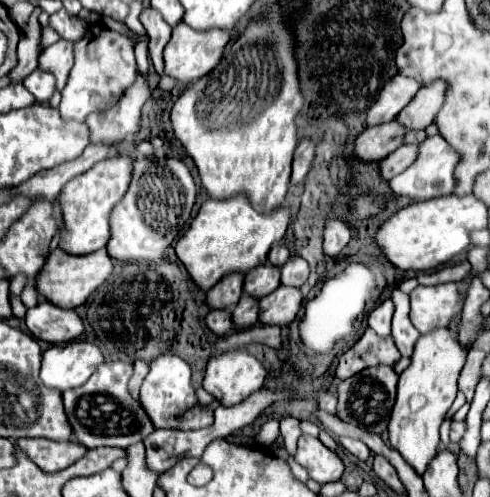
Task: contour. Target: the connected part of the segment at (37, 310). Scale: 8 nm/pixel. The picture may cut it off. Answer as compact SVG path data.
M39 301L33 309L29 309L25 323L35 339L53 345L77 341L85 331L83 319L75 311L61 309L49 301Z

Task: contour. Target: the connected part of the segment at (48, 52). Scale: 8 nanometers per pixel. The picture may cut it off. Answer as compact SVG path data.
M57 41L39 55L39 69L53 73L57 79L57 91L65 87L67 75L73 67L73 43L71 41Z

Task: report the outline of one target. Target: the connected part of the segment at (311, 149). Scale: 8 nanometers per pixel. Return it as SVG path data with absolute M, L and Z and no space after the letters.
M303 137L298 144L295 161L293 161L293 175L291 175L293 183L301 183L305 179L315 157L315 141L313 139Z

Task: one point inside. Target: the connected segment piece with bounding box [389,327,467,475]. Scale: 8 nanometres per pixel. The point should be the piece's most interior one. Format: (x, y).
(426, 389)

